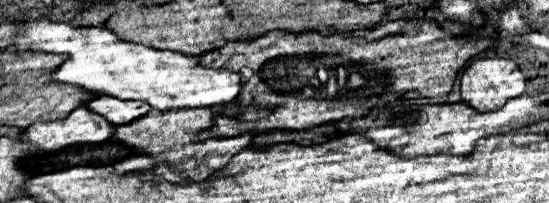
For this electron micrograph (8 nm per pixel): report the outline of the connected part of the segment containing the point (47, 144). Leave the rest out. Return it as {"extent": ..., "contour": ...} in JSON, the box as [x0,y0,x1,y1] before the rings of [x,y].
{"extent":[21,106,115,152],"contour":[[[79,106],[65,120],[37,122],[29,126],[21,142],[37,146],[45,152],[57,152],[75,144],[99,144],[113,138],[115,126],[103,116],[89,112],[87,106]]]}

